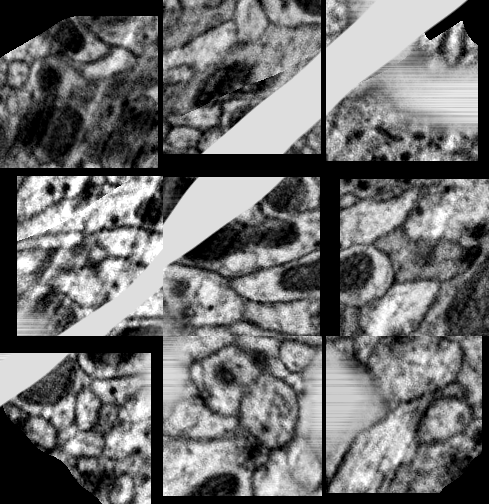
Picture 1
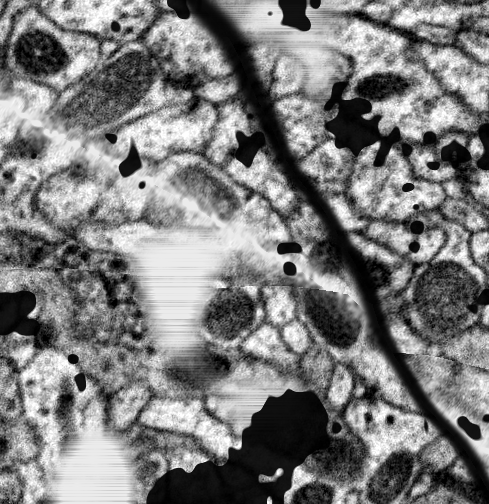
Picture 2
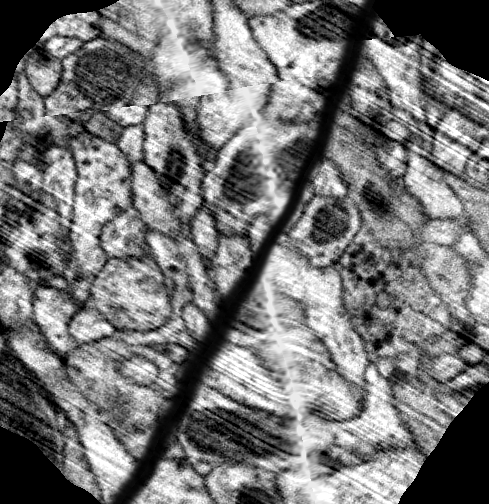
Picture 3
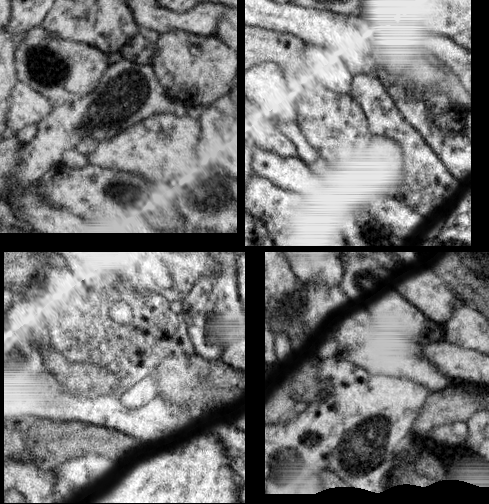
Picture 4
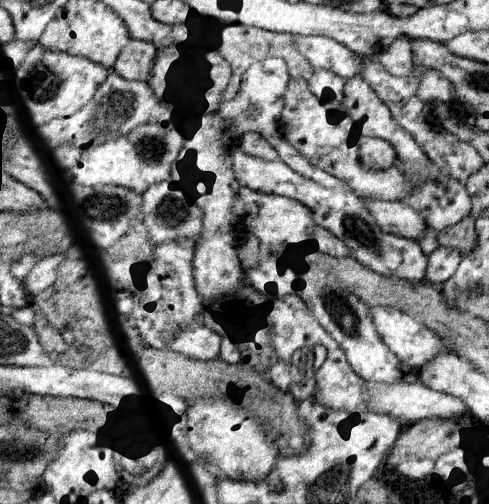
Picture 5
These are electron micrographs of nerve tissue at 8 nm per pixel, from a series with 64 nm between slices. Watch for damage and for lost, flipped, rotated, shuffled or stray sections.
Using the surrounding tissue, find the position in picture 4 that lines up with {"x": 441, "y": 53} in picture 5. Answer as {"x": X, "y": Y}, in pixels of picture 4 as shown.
{"x": 444, "y": 47}

